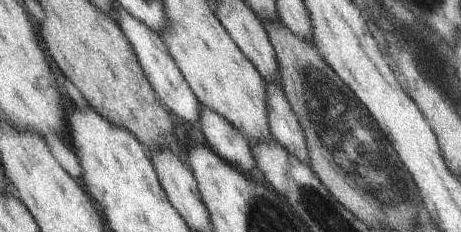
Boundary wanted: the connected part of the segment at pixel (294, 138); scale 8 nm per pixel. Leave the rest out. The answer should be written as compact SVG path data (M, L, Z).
M265 82L264 89L270 136L283 145L295 158L309 165L305 133L282 86Z

